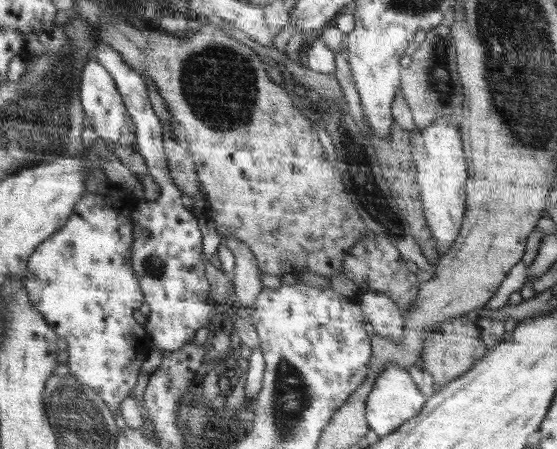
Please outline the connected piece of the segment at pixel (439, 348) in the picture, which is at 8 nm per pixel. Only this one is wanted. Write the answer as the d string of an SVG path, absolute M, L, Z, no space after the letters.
M462 316L462 318L456 318L456 320L448 320L446 324L442 324L438 328L438 332L434 332L434 336L426 336L420 362L430 372L434 384L444 388L446 384L458 380L460 376L464 376L472 368L472 364L486 352L480 336L482 334L476 328L472 316Z

